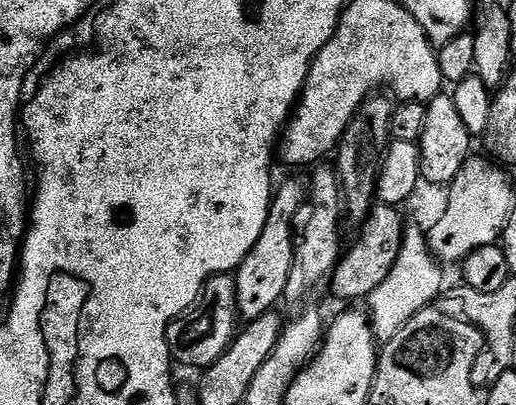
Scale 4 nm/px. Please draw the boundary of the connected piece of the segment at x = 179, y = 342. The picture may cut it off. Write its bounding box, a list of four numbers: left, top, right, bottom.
[166,274,240,370]

